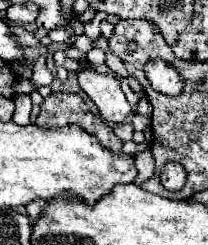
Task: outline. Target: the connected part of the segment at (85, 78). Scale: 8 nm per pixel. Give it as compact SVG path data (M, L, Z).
M83 71L79 73L79 87L99 107L101 119L105 123L123 123L123 119L127 119L131 105L127 103L117 79L99 75L95 71Z

